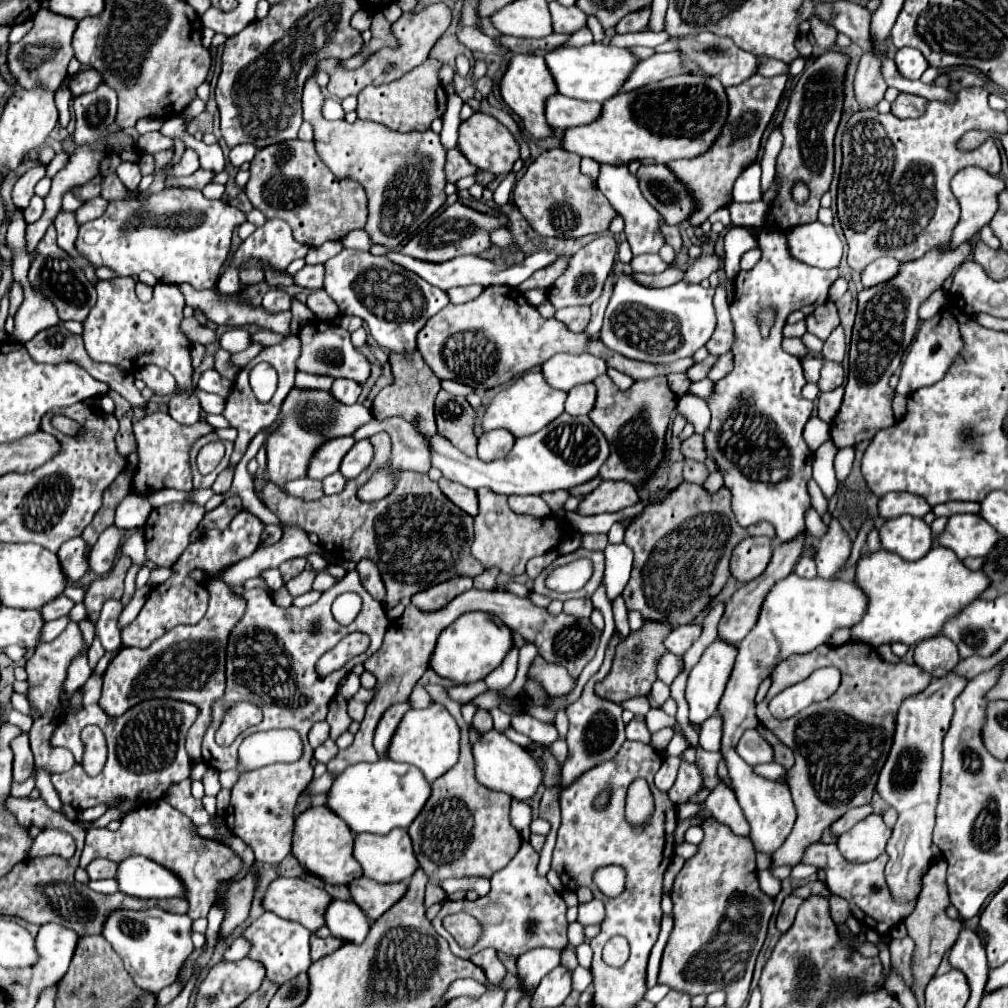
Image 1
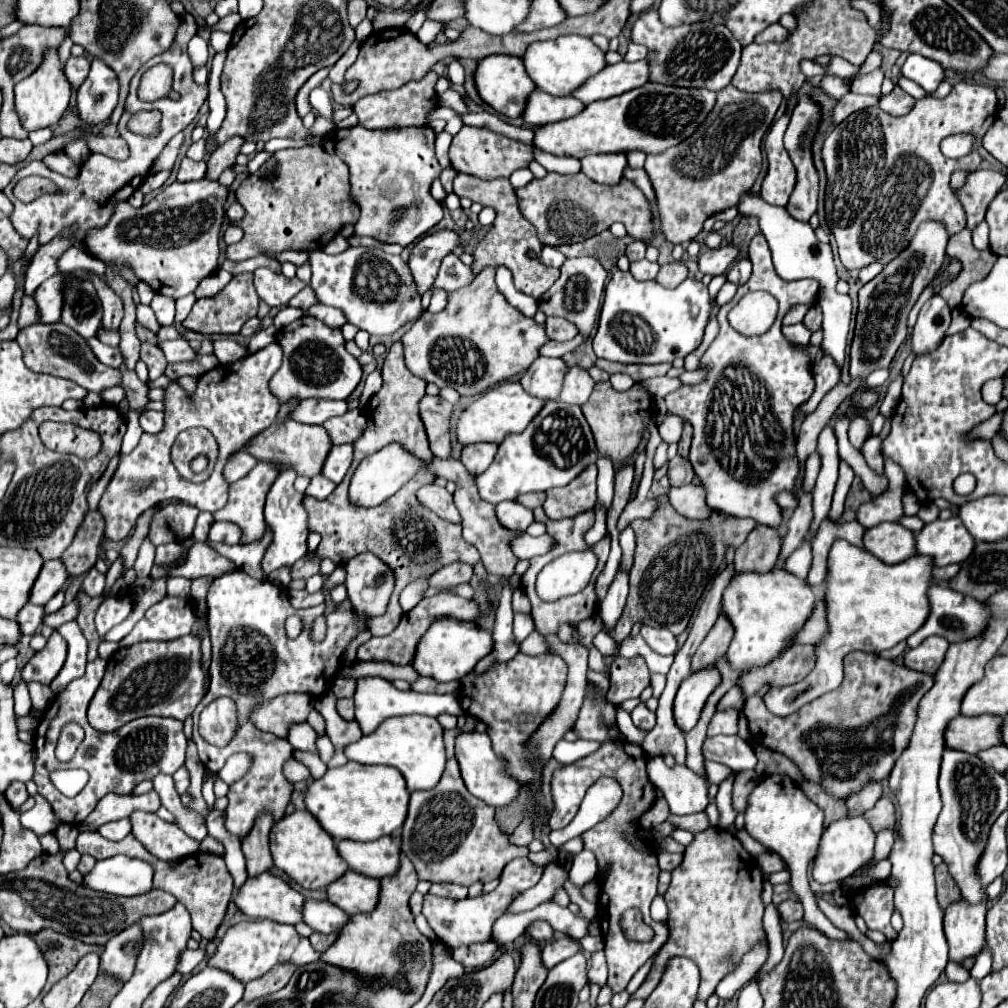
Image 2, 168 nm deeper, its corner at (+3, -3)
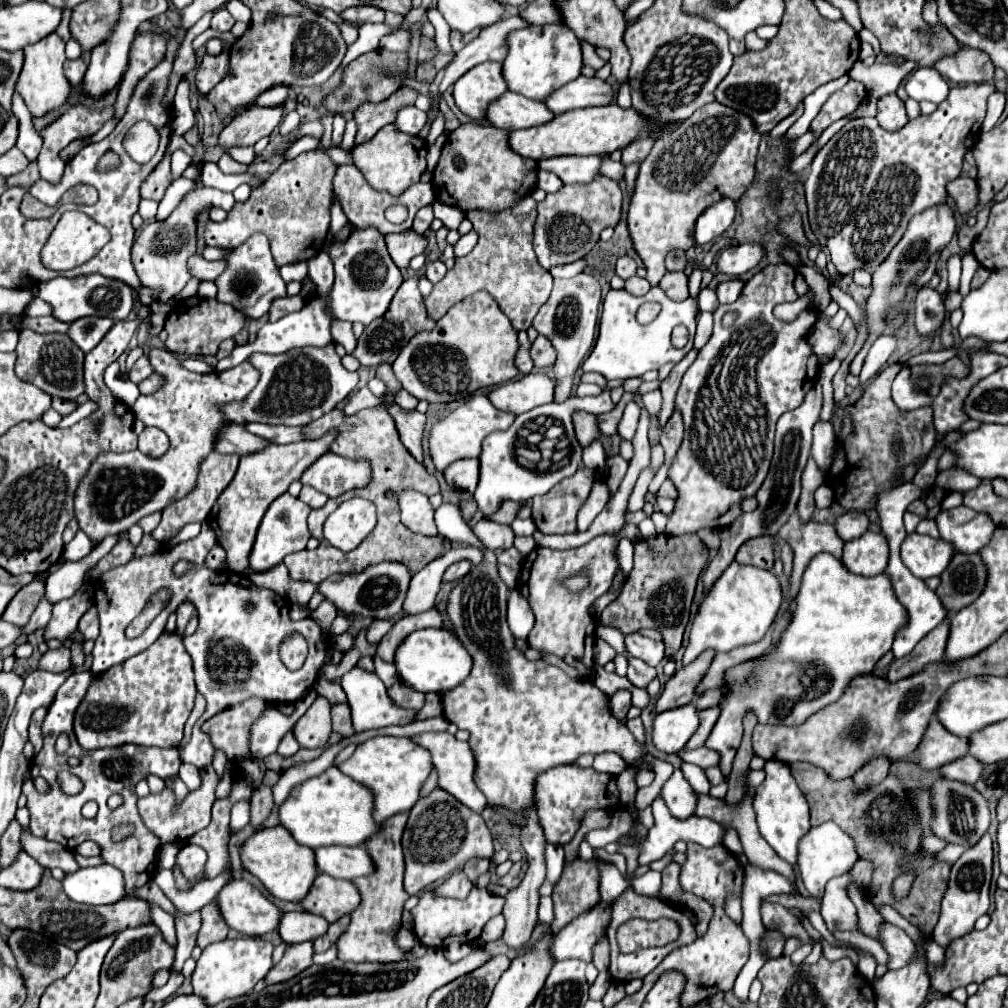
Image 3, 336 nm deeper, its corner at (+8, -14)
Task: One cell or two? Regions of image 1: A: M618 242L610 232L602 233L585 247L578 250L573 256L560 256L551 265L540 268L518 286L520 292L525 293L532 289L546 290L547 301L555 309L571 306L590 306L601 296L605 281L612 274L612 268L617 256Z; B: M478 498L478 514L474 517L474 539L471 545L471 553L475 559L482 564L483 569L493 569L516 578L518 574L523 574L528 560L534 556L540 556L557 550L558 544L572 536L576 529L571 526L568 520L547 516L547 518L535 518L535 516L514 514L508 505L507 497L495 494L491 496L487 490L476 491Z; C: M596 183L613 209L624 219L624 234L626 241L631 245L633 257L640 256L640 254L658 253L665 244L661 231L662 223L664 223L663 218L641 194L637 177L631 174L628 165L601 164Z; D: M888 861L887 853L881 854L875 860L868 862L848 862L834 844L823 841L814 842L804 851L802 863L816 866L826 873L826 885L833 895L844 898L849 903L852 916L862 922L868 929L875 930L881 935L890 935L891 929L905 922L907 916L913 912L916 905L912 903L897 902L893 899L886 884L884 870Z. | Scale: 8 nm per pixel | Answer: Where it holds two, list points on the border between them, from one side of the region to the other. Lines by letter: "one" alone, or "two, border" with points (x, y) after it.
A: two, border (570, 257), (565, 269), (548, 286), (546, 291)
B: one
C: one
D: one

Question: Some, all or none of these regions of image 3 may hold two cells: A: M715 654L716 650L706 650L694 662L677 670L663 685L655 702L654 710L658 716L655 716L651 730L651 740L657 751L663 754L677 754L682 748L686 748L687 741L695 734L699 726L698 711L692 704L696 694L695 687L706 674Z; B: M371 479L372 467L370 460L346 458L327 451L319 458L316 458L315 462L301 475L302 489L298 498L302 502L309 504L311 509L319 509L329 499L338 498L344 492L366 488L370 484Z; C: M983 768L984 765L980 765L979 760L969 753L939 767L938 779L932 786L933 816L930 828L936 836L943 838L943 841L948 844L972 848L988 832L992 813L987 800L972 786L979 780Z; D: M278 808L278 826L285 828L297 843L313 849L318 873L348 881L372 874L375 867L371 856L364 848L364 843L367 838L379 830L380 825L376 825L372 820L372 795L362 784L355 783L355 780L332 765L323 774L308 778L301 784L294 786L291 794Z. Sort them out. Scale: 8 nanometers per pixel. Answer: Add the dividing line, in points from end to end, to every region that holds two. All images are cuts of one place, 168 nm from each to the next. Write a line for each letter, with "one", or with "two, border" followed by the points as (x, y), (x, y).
A: two, border (691, 703), (673, 707), (670, 710), (660, 711), (657, 714)
B: two, border (302, 485), (315, 487), (329, 498)
C: two, border (938, 777), (954, 779), (971, 785)
D: two, border (363, 845), (323, 845), (317, 847), (314, 851)

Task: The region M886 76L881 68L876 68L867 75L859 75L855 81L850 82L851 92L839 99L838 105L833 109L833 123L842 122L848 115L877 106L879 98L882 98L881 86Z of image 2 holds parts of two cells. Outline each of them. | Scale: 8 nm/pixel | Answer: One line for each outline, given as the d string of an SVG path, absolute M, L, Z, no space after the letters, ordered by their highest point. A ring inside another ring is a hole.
M876 68L867 75L859 75L855 81L850 82L851 92L882 98L881 86L885 78L886 76L881 68Z
M853 92L846 93L839 99L838 105L833 109L833 123L842 122L848 115L866 109L866 107L877 106L879 98L870 95L856 94Z

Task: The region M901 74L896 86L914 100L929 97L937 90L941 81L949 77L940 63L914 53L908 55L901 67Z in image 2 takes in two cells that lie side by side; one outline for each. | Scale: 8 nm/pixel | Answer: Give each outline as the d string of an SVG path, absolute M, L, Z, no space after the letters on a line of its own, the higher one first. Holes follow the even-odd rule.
M911 53L901 67L901 74L911 81L915 81L930 95L937 90L938 85L949 75L940 63L927 59L923 55Z
M901 76L896 83L897 87L900 87L902 91L908 93L908 96L914 98L914 100L924 99L924 97L929 97L929 92L926 89L921 88L915 81L907 79L907 77Z

